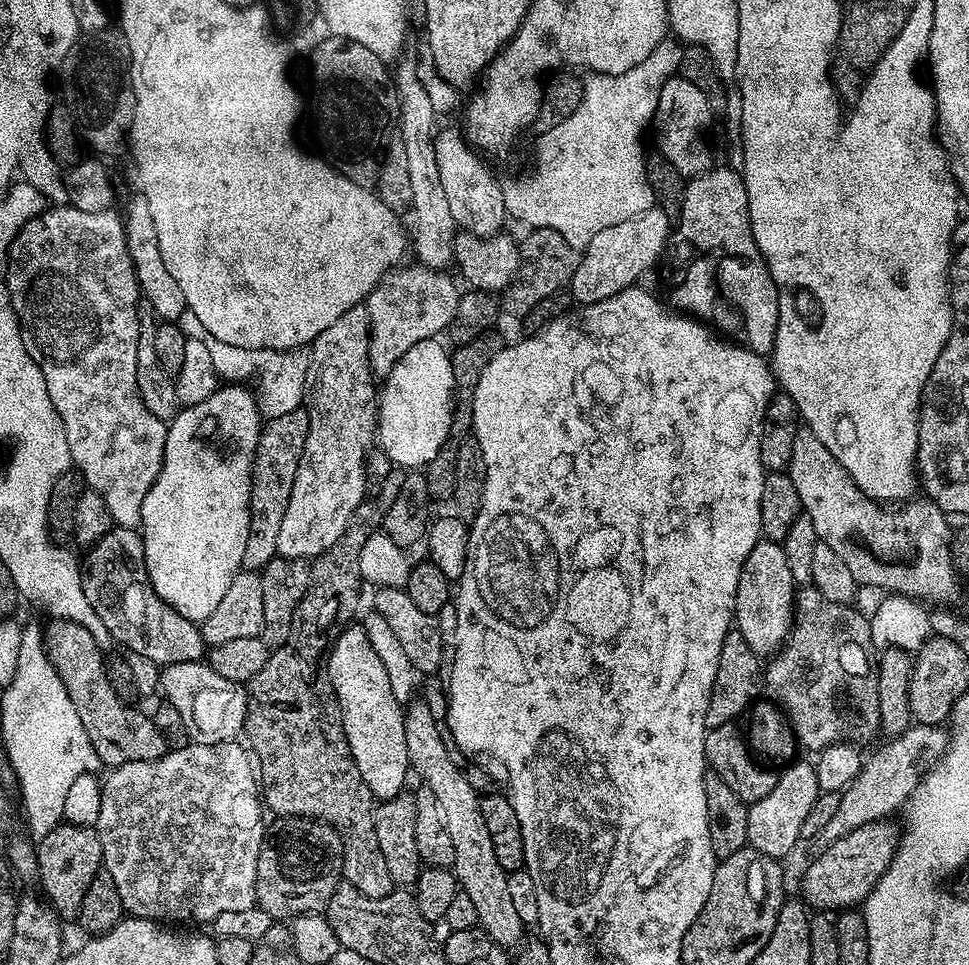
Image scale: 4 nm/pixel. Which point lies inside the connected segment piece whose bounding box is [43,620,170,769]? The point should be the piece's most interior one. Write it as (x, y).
(120, 734)

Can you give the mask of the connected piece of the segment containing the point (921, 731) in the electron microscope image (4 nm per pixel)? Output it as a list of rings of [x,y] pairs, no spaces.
[[[913,723],[900,736],[889,739],[888,745],[878,749],[869,760],[867,757],[860,765],[860,773],[840,792],[837,813],[821,830],[819,843],[827,846],[850,834],[850,830],[858,830],[858,826],[891,817],[891,812],[899,813],[918,786],[926,766],[943,756],[948,748],[948,737],[943,727]]]

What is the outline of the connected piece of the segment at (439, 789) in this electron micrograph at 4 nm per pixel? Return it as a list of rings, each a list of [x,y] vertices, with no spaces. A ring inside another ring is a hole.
[[[413,699],[407,705],[404,729],[411,771],[424,779],[421,780],[423,787],[434,790],[434,798],[438,798],[438,806],[442,806],[442,818],[446,818],[446,831],[454,841],[454,871],[459,891],[470,894],[474,907],[478,909],[479,927],[492,939],[493,945],[515,949],[525,939],[526,926],[514,911],[510,890],[506,887],[508,873],[498,866],[498,857],[494,855],[490,830],[486,830],[486,821],[482,818],[480,796],[474,786],[466,782],[463,767],[459,763],[456,765],[455,758],[448,753],[450,744],[442,731],[441,721],[430,714],[430,706],[426,706],[423,699]]]

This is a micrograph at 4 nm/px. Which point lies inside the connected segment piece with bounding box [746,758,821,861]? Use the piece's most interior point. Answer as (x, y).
(773, 825)

